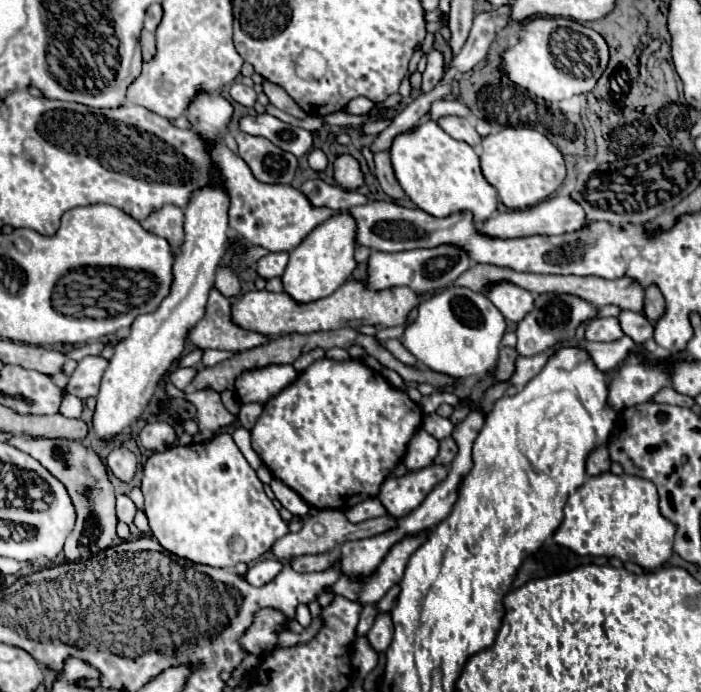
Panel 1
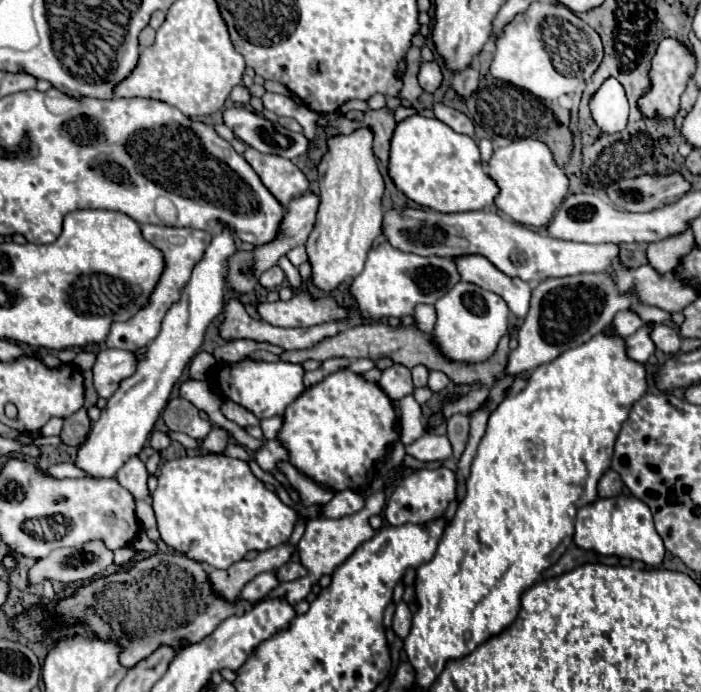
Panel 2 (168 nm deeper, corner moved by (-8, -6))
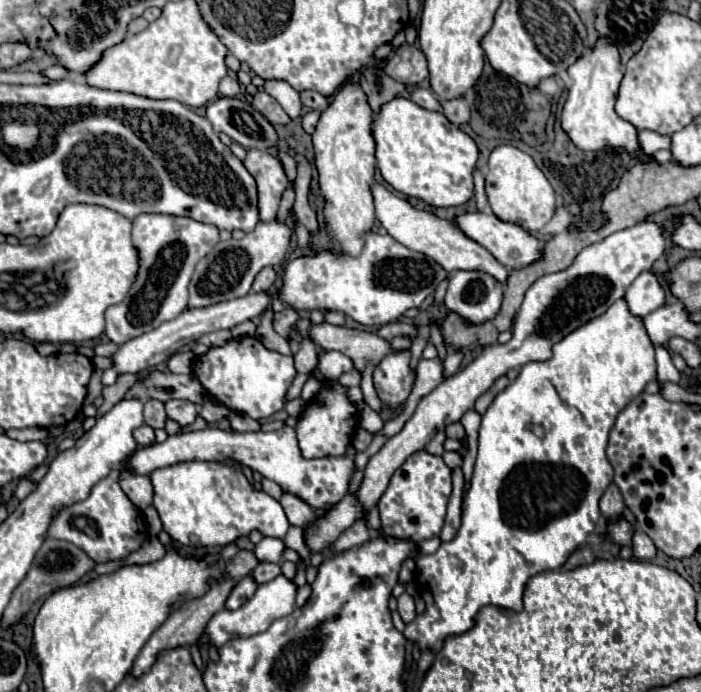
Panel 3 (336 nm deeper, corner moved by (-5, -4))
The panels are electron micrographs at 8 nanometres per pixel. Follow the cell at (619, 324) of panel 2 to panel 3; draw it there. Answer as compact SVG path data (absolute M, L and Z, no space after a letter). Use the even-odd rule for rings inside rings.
M644 270L636 282L630 284L626 290L626 302L630 304L664 304L666 302L666 290L658 274L652 270Z

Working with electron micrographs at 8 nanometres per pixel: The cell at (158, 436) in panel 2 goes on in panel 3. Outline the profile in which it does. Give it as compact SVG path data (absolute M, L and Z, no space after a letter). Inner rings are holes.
M142 424L142 426L138 426L138 428L134 430L134 438L136 438L138 446L150 446L150 444L156 442L154 430L152 430L150 426L146 426L146 424Z

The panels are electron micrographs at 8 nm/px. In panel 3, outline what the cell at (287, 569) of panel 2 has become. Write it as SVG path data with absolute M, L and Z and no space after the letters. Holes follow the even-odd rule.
M260 562L254 570L252 570L252 578L256 584L266 584L272 578L276 578L276 574L280 574L280 566L272 564L272 562Z

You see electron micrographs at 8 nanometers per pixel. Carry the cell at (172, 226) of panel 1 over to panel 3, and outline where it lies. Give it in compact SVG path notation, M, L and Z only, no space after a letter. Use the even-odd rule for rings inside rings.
M140 214L132 220L132 244L138 250L138 274L126 298L106 310L106 336L124 344L138 338L162 322L176 318L188 304L188 282L194 266L220 242L214 224L202 224L186 216Z

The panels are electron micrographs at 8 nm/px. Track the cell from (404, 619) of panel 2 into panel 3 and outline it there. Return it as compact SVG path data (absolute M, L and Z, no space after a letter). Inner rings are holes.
M404 592L404 594L398 598L398 612L400 612L400 616L402 616L402 620L404 620L406 624L414 620L414 616L416 616L414 598L412 598L408 592Z

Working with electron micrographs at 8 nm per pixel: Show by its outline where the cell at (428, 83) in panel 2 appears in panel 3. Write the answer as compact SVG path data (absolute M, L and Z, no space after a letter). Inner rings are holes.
M402 44L388 60L386 70L392 78L406 86L418 86L428 78L428 64L416 44Z

